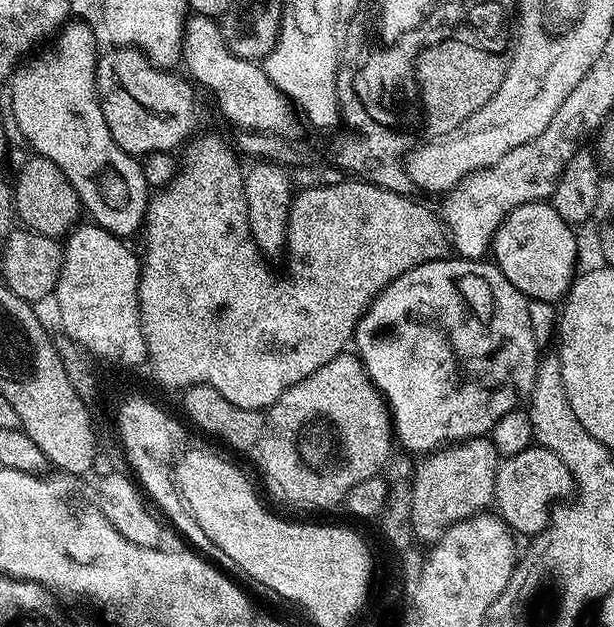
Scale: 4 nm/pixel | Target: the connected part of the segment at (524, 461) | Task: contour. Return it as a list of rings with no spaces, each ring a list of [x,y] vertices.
[[[535,443],[524,451],[499,460],[493,504],[498,505],[497,516],[501,517],[515,534],[537,535],[550,521],[552,506],[565,502],[574,492],[574,480],[568,467],[564,467],[564,463],[560,463],[558,456],[552,455],[552,451]]]

